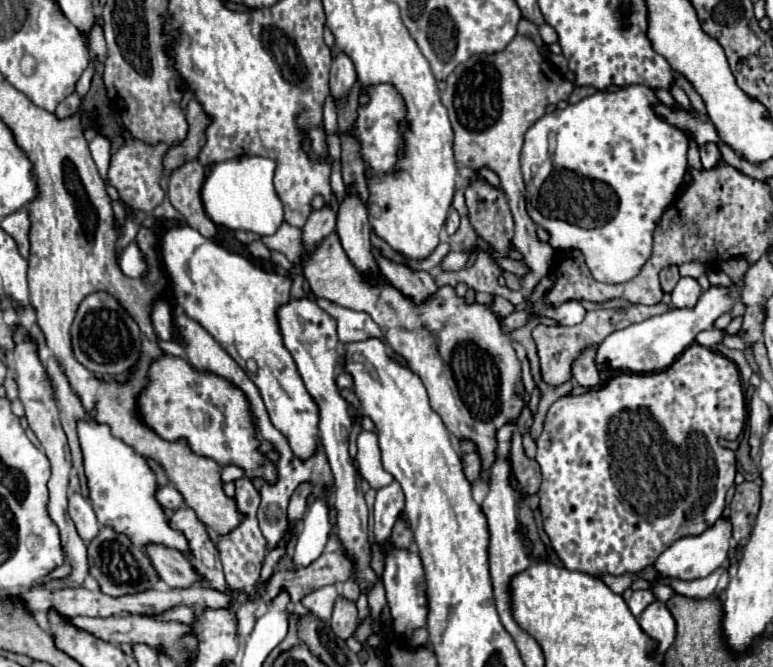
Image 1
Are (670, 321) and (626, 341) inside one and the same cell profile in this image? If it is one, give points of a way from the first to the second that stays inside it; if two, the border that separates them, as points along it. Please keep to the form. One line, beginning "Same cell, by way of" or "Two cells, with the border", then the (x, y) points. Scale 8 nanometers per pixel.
Same cell, by way of (648, 329)

